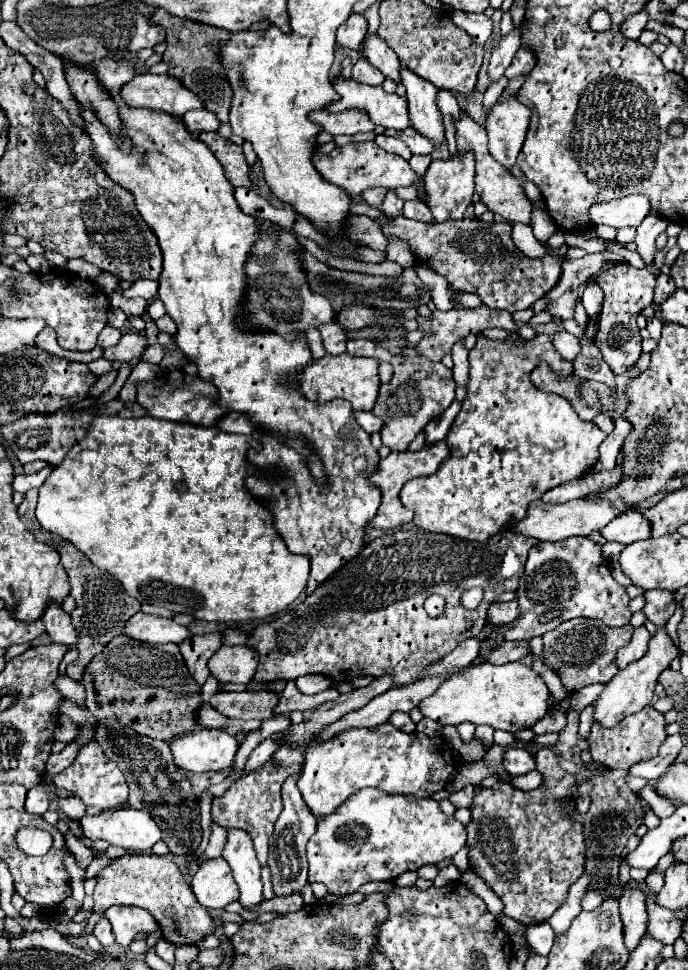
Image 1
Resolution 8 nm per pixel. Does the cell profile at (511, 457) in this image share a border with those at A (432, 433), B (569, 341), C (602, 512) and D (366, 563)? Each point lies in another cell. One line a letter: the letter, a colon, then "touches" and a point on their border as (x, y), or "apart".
A: touches (453, 421)
B: touches (558, 352)
C: touches (526, 513)
D: touches (460, 537)

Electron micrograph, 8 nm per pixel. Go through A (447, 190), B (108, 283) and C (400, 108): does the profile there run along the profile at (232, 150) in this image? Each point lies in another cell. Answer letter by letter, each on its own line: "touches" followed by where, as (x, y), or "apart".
A: apart
B: apart
C: apart

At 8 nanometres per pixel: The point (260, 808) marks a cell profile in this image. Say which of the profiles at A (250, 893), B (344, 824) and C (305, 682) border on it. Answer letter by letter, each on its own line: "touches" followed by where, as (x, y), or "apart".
A: touches (252, 843)
B: apart
C: apart

